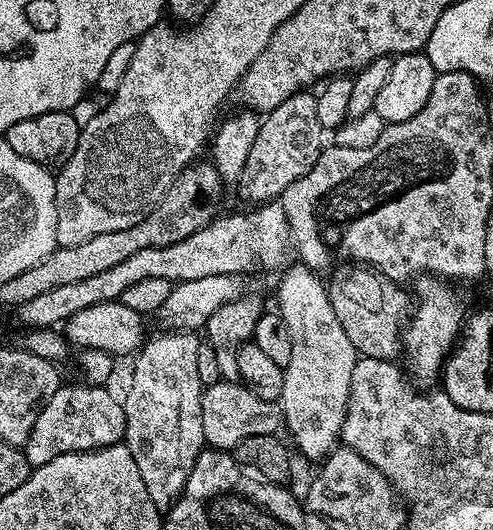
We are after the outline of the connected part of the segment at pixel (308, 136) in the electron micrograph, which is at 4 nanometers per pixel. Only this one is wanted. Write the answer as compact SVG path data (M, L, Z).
M308 89L297 91L263 116L258 137L254 137L254 149L250 149L250 157L246 157L244 172L238 180L241 197L249 199L252 205L271 203L306 174L326 148L333 146L333 132L318 121L316 95L310 92Z

